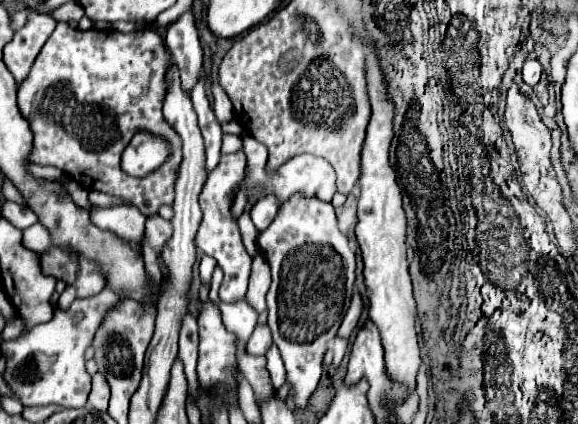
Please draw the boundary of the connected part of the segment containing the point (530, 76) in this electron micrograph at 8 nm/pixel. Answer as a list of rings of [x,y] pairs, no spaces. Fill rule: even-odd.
[[[527,60],[525,66],[523,66],[523,80],[529,84],[529,86],[535,86],[539,82],[543,74],[543,66],[539,60]]]

